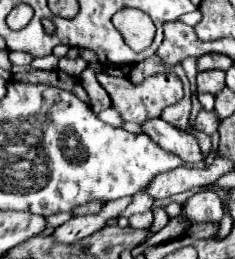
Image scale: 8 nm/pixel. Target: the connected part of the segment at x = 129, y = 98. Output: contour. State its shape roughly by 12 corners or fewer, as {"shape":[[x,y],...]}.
{"shape":[[106,72],[96,78],[126,122],[160,118],[184,96],[176,74],[142,84]]}

